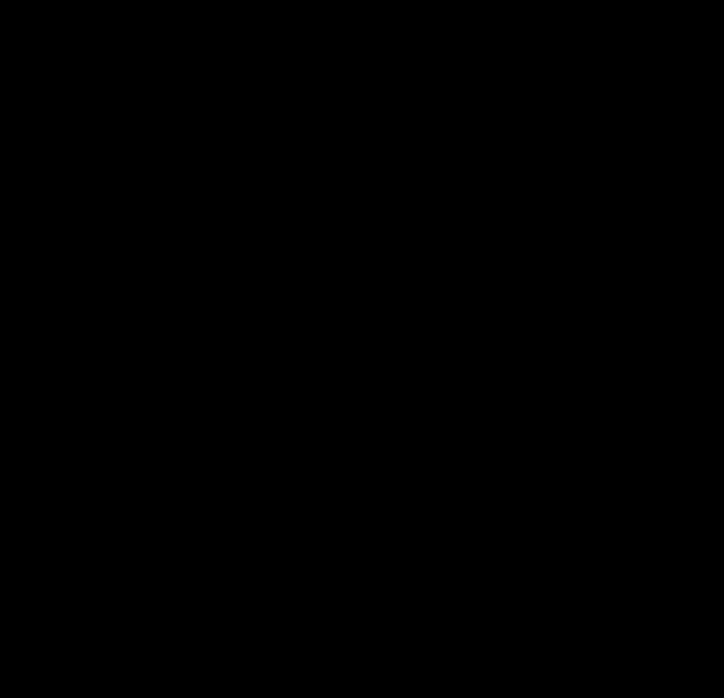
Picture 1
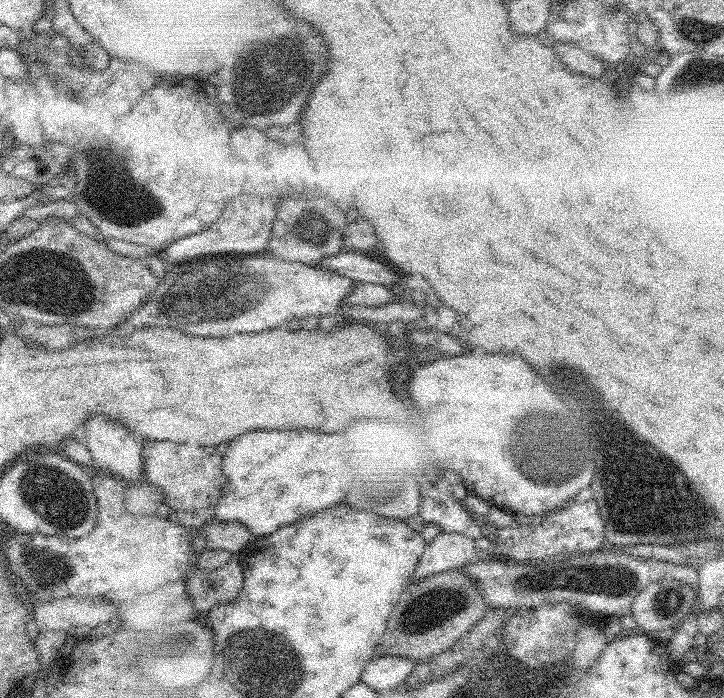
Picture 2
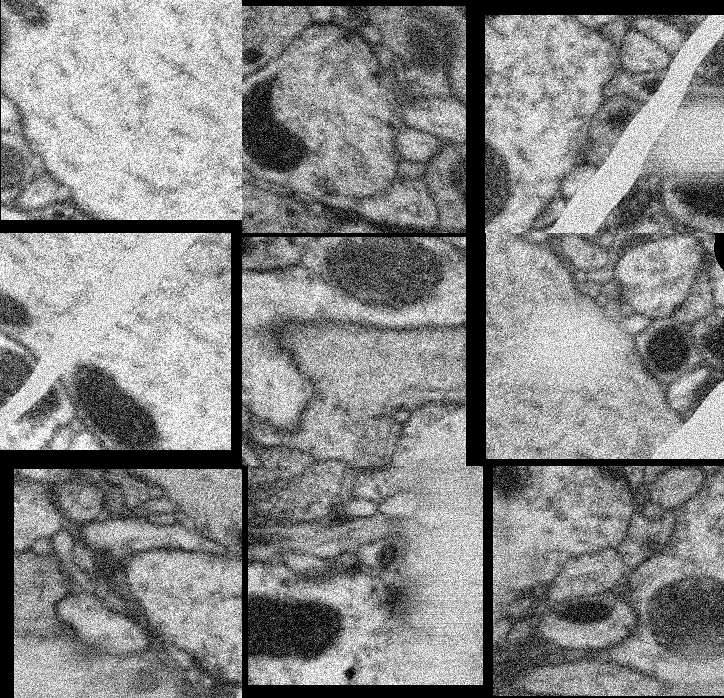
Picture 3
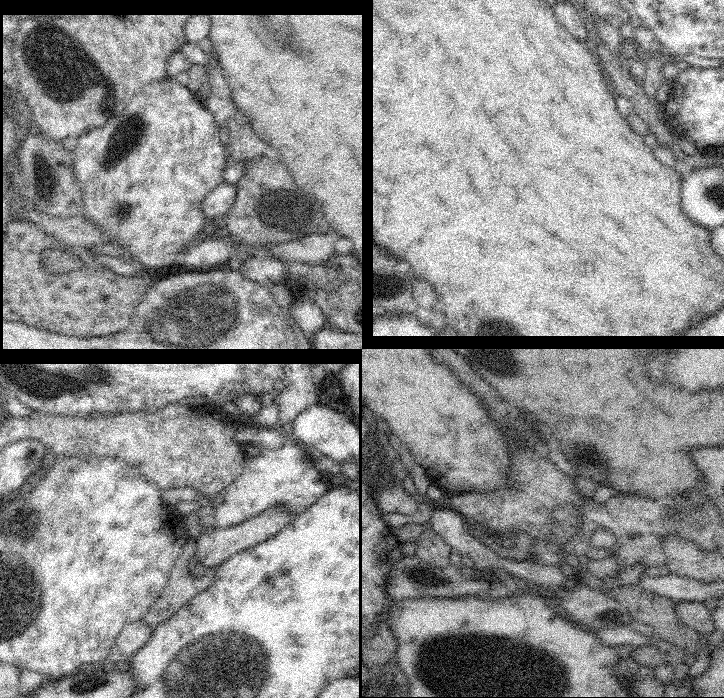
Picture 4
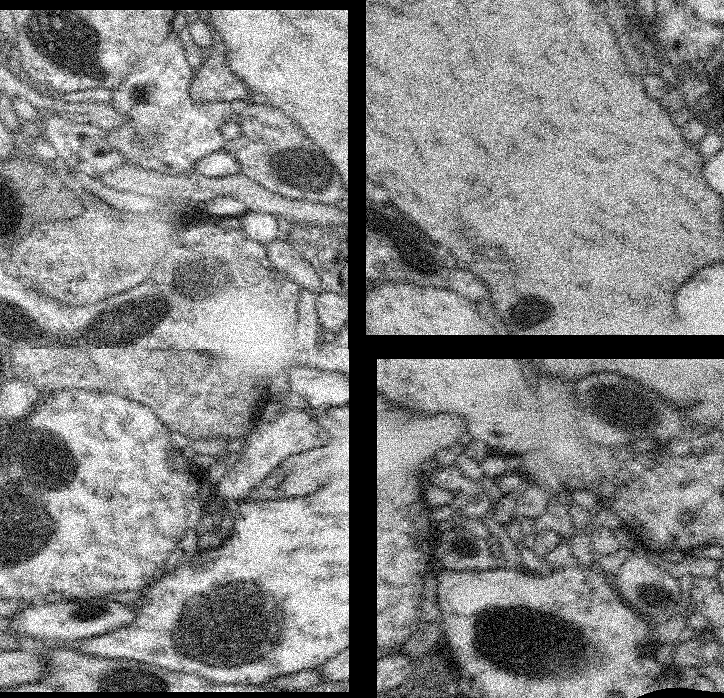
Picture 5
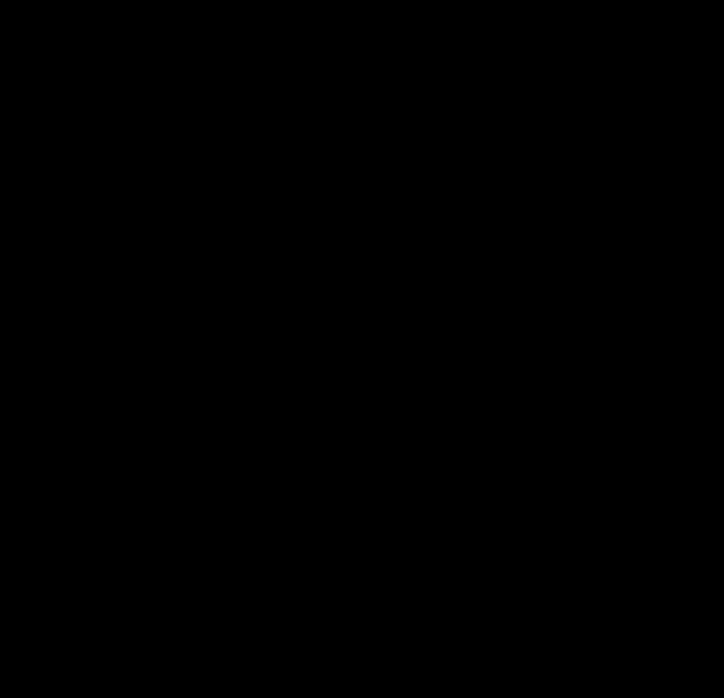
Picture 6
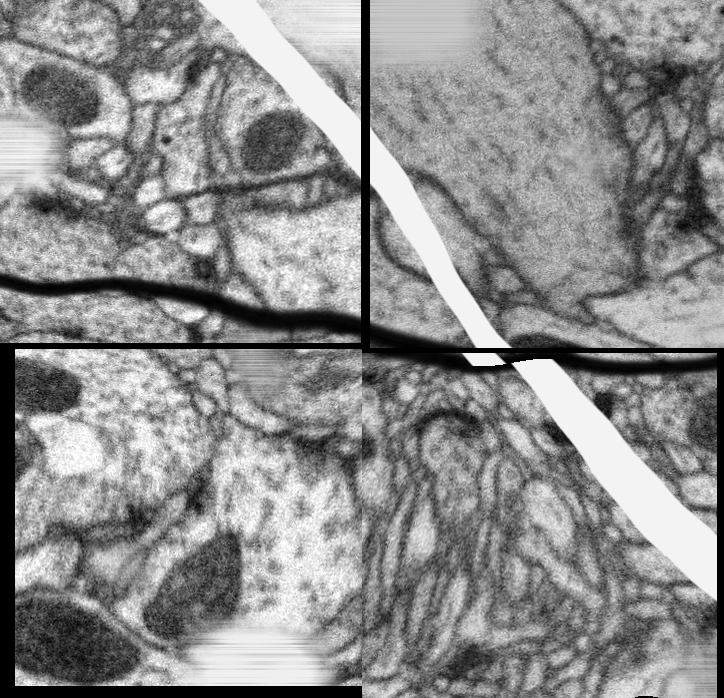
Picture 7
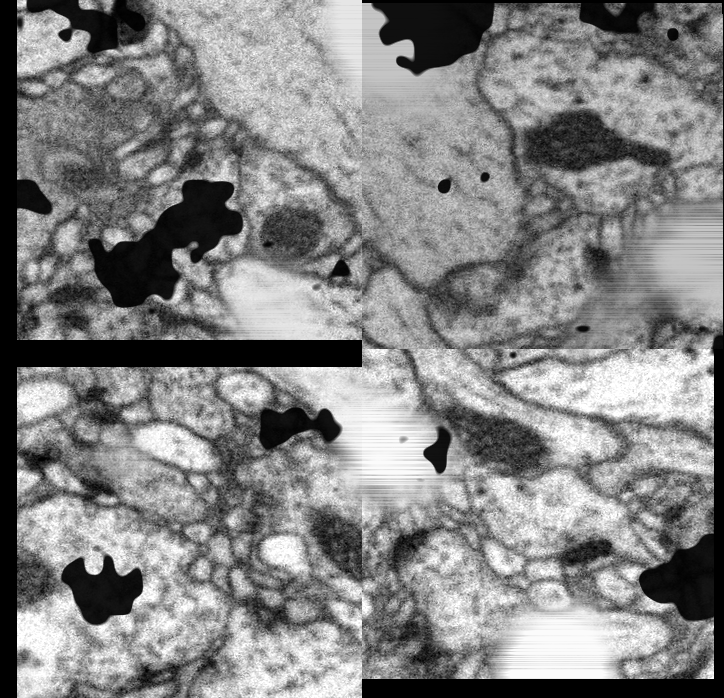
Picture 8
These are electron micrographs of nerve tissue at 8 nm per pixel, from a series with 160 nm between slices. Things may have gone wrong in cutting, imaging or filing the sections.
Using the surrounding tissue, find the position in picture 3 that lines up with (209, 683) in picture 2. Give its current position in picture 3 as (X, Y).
(658, 641)

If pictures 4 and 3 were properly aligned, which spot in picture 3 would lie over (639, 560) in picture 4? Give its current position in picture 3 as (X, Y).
(394, 508)

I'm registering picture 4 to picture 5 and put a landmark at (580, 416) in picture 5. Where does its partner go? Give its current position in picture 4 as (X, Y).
(505, 448)

